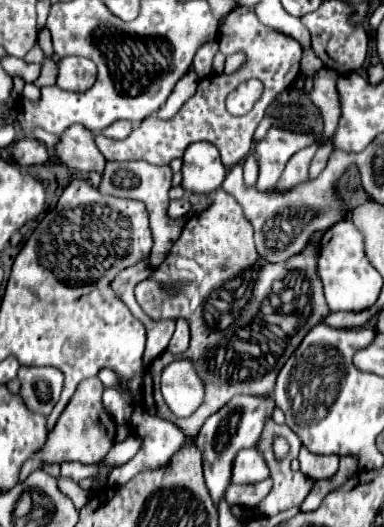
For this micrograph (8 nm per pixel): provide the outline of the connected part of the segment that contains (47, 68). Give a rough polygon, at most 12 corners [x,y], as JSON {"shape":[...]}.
{"shape":[[50,39],[38,41],[44,51],[42,73],[36,85],[54,85],[56,83],[58,65],[52,59]]}

